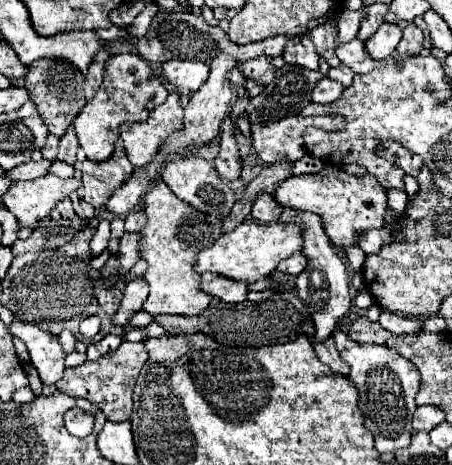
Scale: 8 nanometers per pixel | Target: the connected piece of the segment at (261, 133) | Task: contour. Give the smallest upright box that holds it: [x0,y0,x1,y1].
[251,116,345,164]

